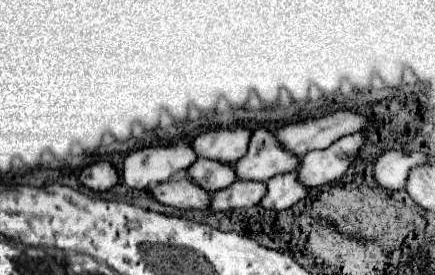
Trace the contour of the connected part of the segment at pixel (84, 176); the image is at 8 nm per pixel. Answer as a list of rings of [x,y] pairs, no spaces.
[[[96,162],[80,172],[78,182],[92,192],[106,192],[118,182],[118,174],[110,162]]]

